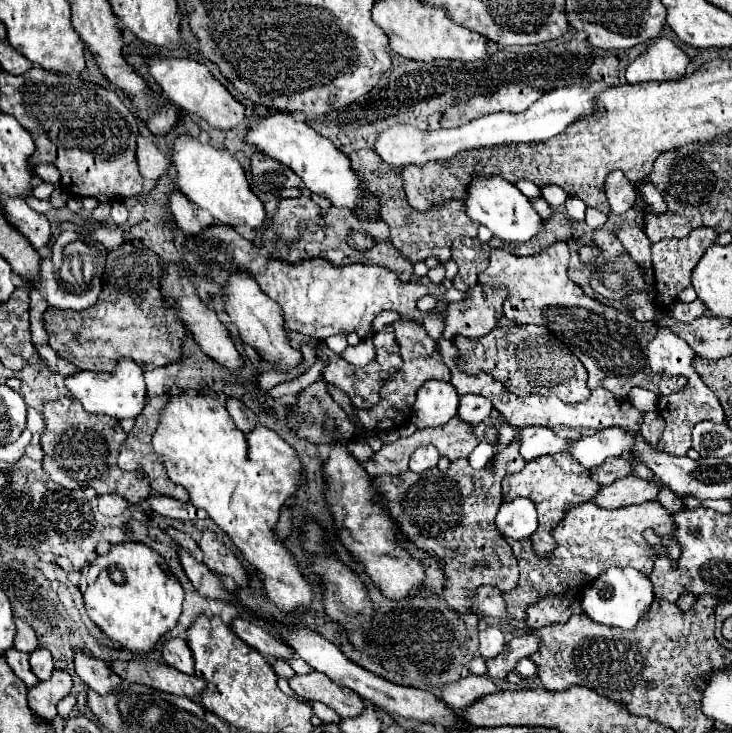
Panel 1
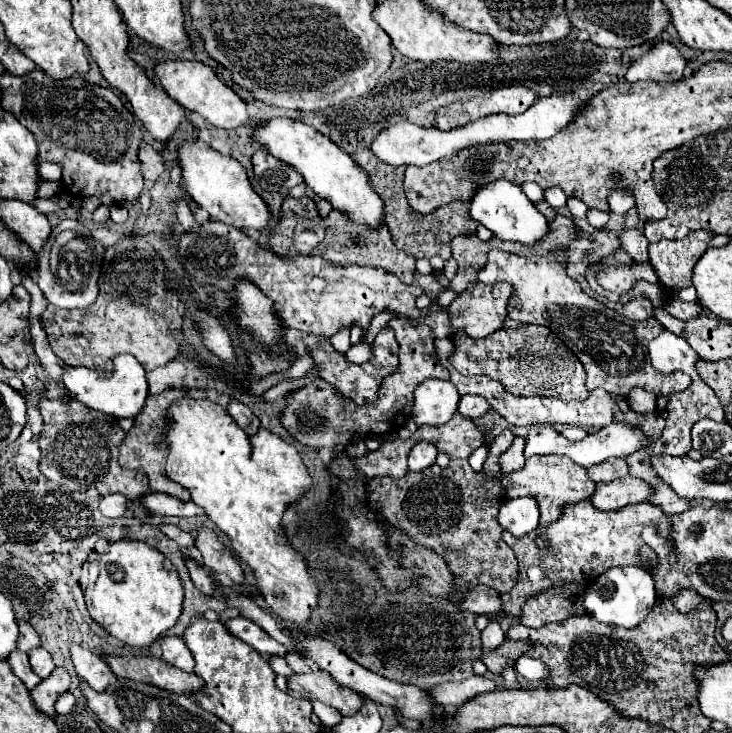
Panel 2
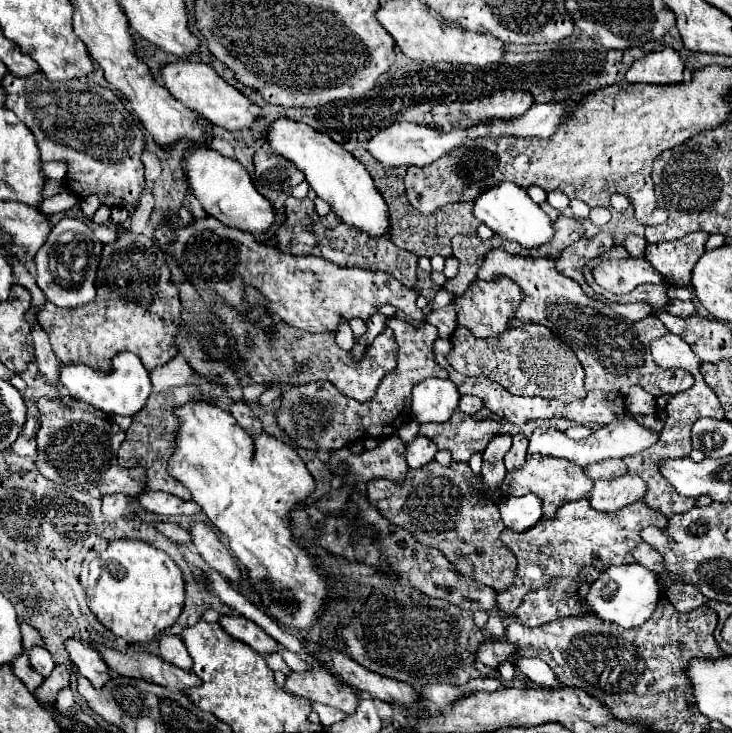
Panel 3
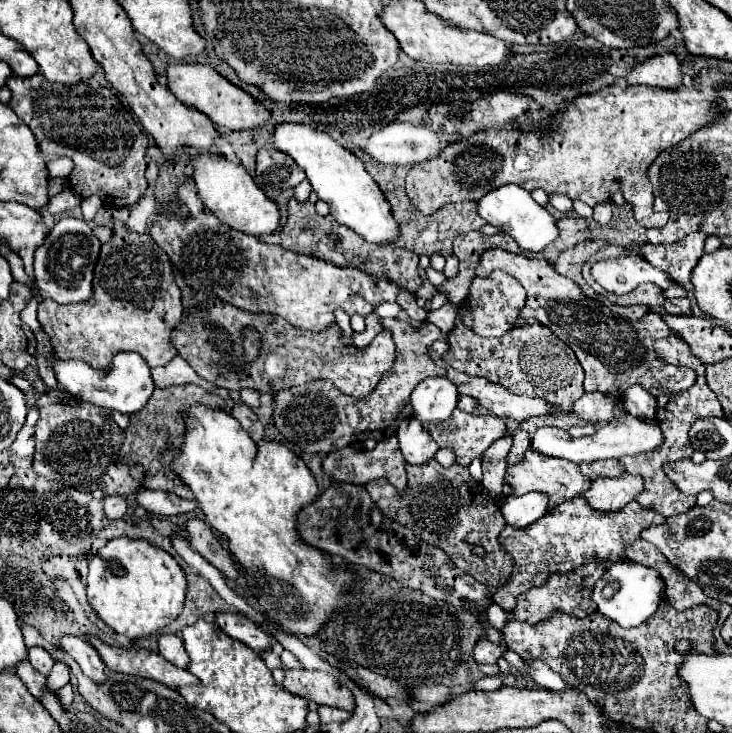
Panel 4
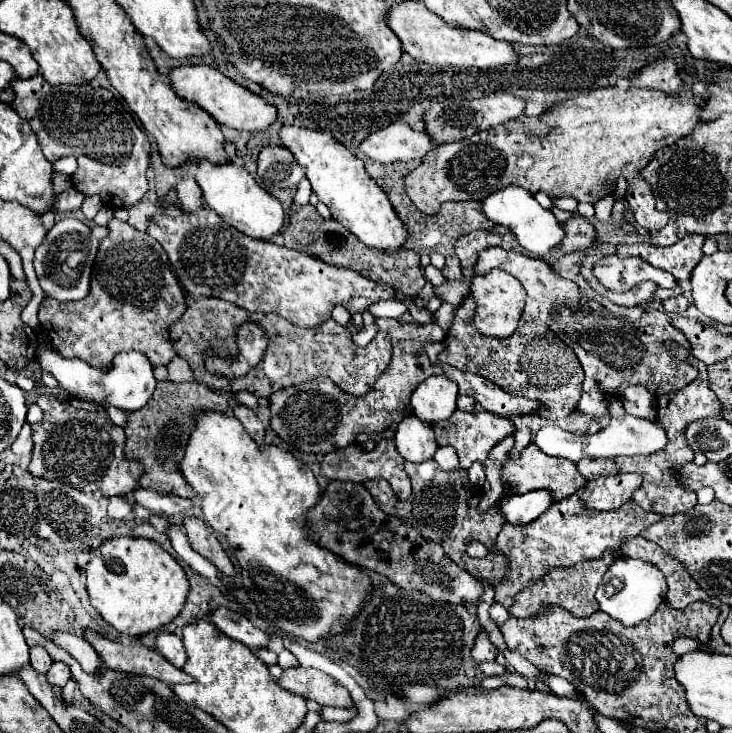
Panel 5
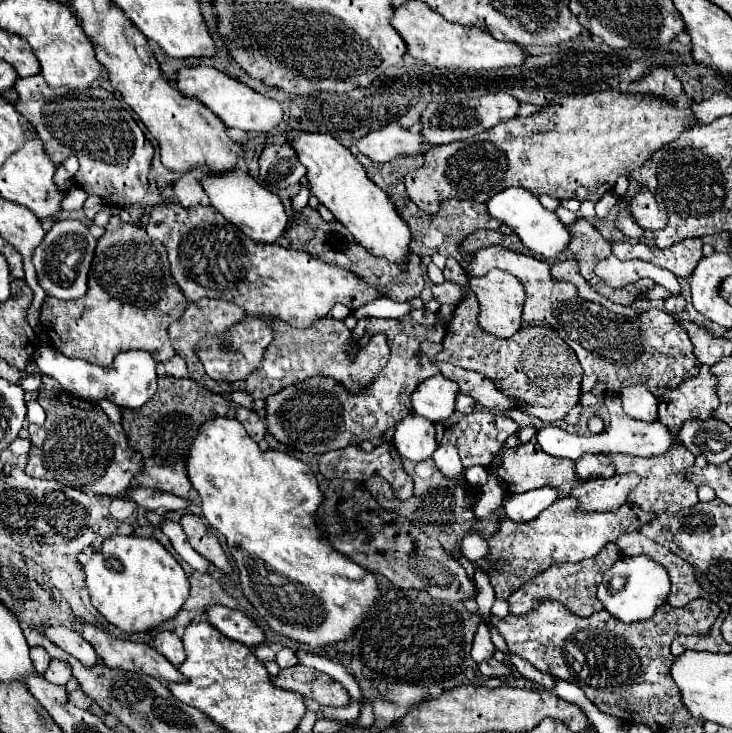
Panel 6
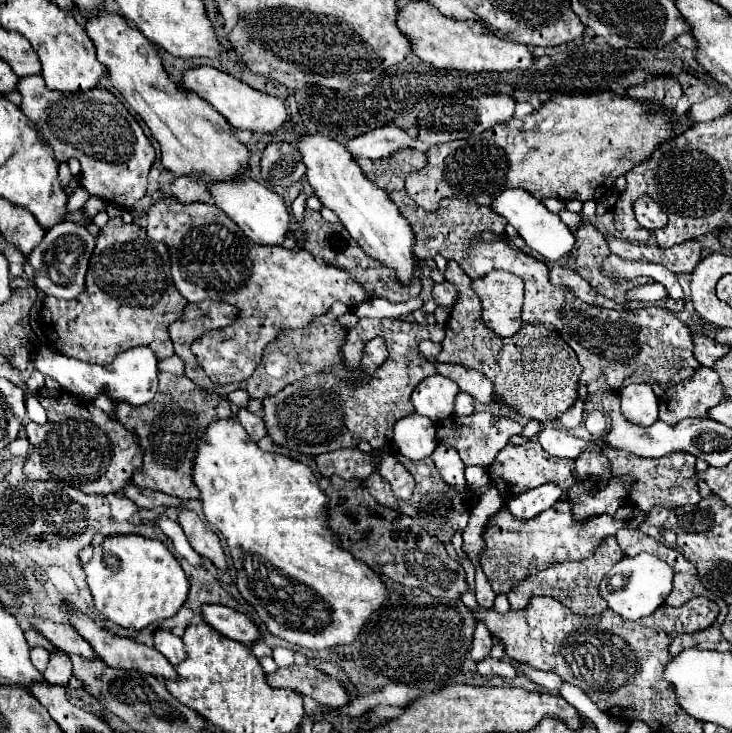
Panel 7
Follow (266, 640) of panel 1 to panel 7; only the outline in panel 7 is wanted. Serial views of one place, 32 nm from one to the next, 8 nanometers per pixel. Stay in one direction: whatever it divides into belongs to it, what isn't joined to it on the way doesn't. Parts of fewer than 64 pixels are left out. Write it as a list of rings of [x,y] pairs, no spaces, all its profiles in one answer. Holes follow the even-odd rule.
[[[208,604],[202,606],[202,612],[204,612],[204,620],[212,624],[212,628],[216,628],[220,634],[228,636],[230,640],[252,646],[256,640],[262,638],[258,626],[238,610],[232,610],[222,604]]]

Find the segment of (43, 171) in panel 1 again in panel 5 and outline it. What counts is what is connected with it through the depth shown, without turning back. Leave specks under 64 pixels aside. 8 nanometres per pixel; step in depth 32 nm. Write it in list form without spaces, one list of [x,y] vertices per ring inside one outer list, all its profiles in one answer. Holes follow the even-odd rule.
[[[72,156],[52,162],[52,174],[66,174],[66,176],[70,176],[72,172],[76,172],[76,160],[72,160]]]

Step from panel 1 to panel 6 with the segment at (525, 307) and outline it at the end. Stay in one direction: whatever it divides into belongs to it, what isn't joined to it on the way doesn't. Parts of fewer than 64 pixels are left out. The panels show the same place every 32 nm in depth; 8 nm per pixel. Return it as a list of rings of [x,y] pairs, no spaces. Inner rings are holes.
[[[488,246],[474,254],[472,262],[464,264],[470,276],[484,276],[492,268],[514,274],[526,290],[526,304],[522,322],[544,322],[556,332],[562,332],[562,340],[576,352],[582,368],[582,390],[588,392],[596,382],[606,386],[606,392],[618,394],[630,384],[646,384],[654,396],[662,396],[666,390],[678,388],[682,382],[698,374],[698,362],[692,354],[688,334],[676,324],[676,320],[664,310],[646,310],[636,320],[618,316],[596,302],[582,300],[574,284],[556,280],[550,274],[550,266],[544,260],[506,250],[504,246]]]

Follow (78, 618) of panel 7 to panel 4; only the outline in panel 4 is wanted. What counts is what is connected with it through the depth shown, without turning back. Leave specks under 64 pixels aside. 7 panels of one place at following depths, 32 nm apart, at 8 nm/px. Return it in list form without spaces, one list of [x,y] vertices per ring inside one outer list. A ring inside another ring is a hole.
[[[88,638],[88,640],[98,650],[104,664],[114,672],[156,680],[160,684],[168,684],[168,688],[180,688],[180,686],[198,682],[194,674],[190,674],[188,670],[176,668],[174,664],[164,660],[160,654],[154,654],[148,650],[136,650],[136,648],[108,646],[96,638]]]

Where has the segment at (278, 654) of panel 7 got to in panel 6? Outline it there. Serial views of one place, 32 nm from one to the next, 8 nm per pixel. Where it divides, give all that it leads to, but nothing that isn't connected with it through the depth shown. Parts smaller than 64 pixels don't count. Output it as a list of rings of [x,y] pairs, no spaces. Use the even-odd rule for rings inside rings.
[[[282,648],[276,654],[276,662],[278,662],[280,668],[290,668],[290,666],[296,666],[298,664],[298,658],[294,656],[294,652],[290,648]]]

